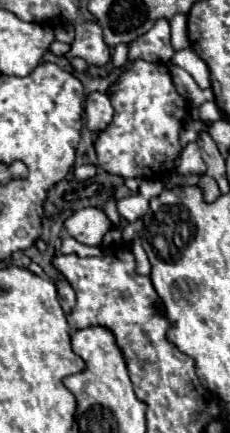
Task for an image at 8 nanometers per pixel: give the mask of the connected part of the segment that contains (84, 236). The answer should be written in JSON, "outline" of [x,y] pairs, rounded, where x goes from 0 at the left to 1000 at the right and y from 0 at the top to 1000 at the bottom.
{"outline":[[[352,480],[283,508],[283,531],[352,564],[422,568],[483,527],[483,508],[439,480]]]}

